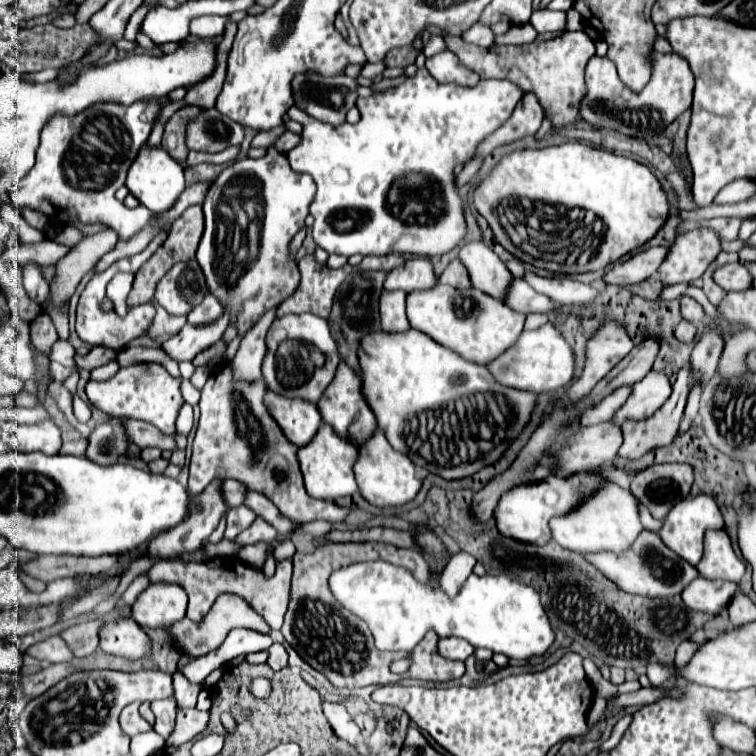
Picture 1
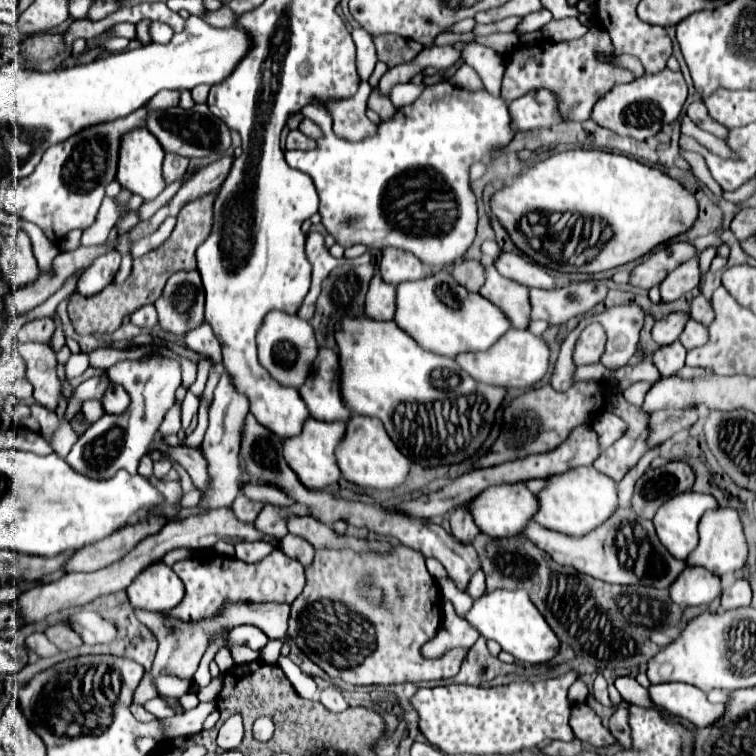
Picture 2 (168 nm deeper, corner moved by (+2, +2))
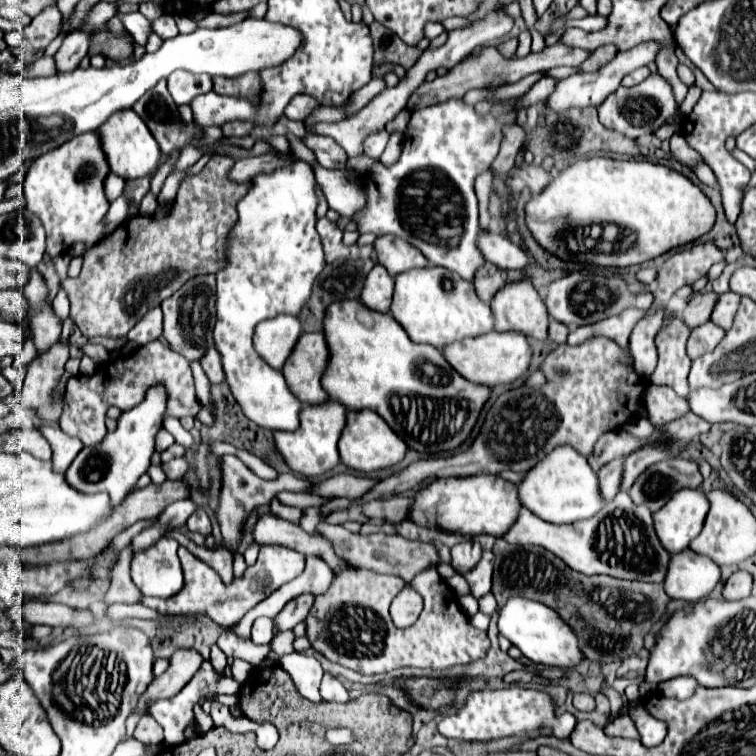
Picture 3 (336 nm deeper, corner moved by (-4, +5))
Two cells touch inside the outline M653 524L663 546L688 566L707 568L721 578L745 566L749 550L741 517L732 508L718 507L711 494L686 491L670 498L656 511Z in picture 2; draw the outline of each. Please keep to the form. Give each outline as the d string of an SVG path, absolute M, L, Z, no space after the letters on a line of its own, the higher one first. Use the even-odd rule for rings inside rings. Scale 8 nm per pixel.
M686 491L670 498L654 515L653 524L658 539L663 546L678 560L687 560L689 554L697 548L699 543L698 524L706 511L718 508L718 501L714 496L696 491Z
M718 507L717 509L706 511L698 524L698 533L698 546L685 560L686 565L707 568L708 571L721 578L724 578L724 574L728 574L728 572L733 575L745 566L749 550L743 532L743 525L741 524L741 517L739 517L739 513L736 510Z

